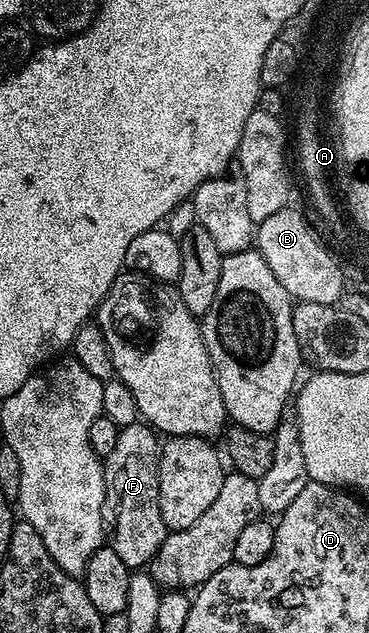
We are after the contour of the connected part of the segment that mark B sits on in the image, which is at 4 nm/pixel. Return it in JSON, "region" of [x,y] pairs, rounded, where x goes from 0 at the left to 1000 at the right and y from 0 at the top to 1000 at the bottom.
{"region":[[[797,325],[748,332],[748,338],[694,355],[694,395],[715,414],[726,414],[726,427],[748,433],[748,445],[770,452],[789,476],[913,482],[930,472],[927,417],[886,390],[875,374],[859,365],[851,368],[827,338],[805,335]]]}

